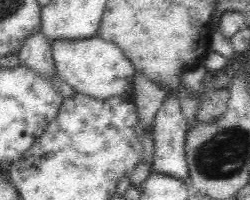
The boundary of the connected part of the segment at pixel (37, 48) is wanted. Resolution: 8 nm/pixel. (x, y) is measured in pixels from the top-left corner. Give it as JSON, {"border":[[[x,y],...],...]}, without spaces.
{"border":[[[39,30],[31,32],[19,46],[17,52],[20,64],[38,72],[43,78],[56,74],[55,63],[51,54],[50,40]]]}

